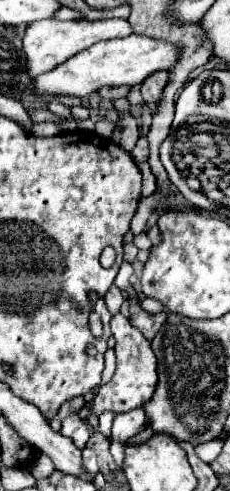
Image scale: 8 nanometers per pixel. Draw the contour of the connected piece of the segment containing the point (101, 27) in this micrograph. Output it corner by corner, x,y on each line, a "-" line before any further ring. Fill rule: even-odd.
40,19
26,27
22,51
26,57
26,73
28,77
38,77
46,73
50,67
66,61
70,55
88,49
98,41
108,41
114,37
132,35
132,27
124,19
106,19
106,21
56,21
56,19

